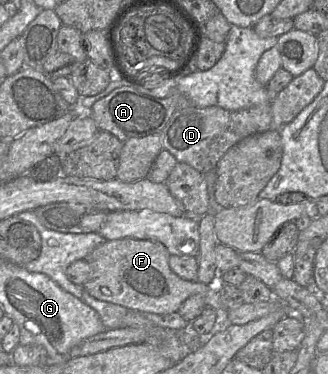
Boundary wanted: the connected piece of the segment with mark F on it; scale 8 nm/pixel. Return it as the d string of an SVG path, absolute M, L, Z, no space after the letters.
M132 238L104 241L87 258L92 273L83 288L97 300L129 310L153 314L176 313L192 295L200 295L205 299L209 286L177 276L169 267L170 256L168 249L157 241Z

